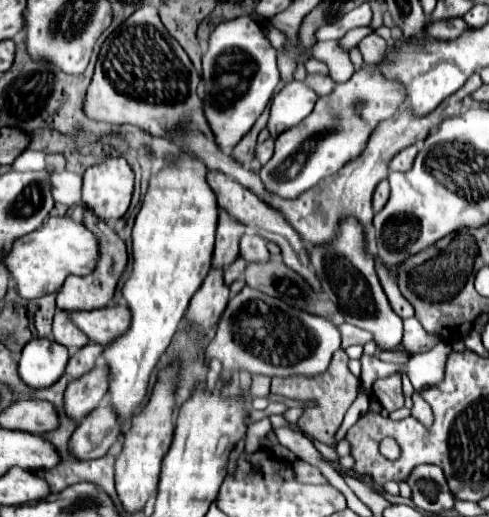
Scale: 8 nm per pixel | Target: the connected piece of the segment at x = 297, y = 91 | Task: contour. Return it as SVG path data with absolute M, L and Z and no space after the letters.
M290 81L272 99L272 111L270 111L270 121L268 121L270 137L264 143L256 145L256 155L262 165L268 163L268 159L272 159L274 141L278 139L278 135L294 127L302 119L306 119L312 113L316 99L318 95L310 87L306 87L302 81Z

